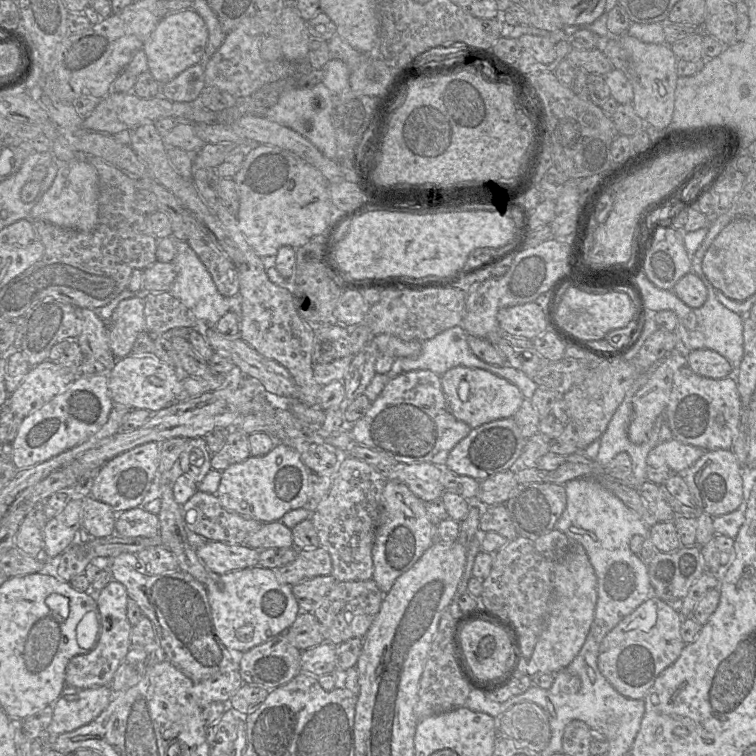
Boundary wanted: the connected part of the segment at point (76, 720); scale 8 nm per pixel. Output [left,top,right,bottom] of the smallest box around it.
[47,685,112,735]

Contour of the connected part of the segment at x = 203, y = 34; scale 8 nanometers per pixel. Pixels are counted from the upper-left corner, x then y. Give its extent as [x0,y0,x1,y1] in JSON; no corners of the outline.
[144,8,208,84]

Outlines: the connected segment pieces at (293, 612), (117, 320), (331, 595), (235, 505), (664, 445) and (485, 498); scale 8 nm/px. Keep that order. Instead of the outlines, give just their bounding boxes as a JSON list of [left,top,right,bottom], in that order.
[[206,566,300,654],[108,297,145,359],[313,580,384,646],[216,442,309,523],[646,439,707,474],[476,469,518,506]]

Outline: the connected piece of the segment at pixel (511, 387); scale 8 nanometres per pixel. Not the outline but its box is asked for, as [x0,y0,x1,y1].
[440,366,524,428]

